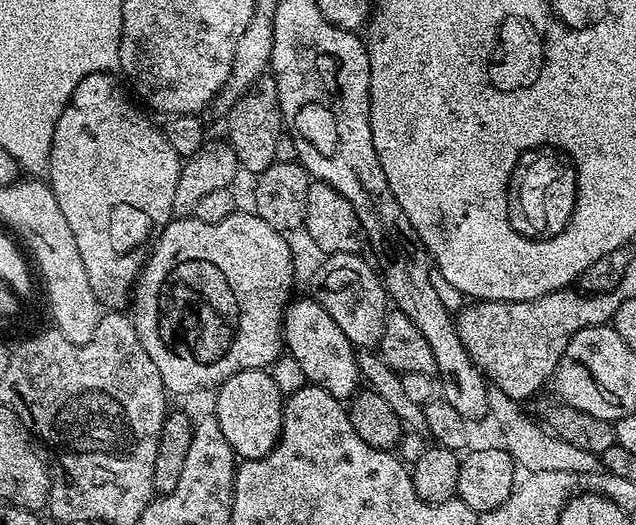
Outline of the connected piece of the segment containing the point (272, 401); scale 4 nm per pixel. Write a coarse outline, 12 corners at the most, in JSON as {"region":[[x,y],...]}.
{"region":[[265,368],[221,383],[215,417],[234,455],[267,457],[285,402]]}

